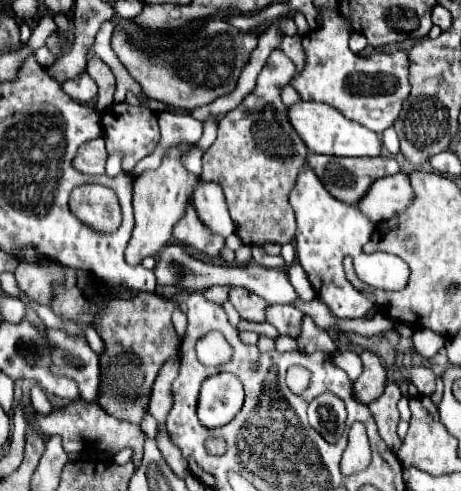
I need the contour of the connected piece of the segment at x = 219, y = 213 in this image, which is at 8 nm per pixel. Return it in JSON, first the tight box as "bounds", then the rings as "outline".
{"bounds":[193,181,235,237],"outline":[[[199,181],[199,185],[195,187],[193,205],[201,223],[209,231],[213,231],[213,235],[229,237],[235,231],[235,225],[229,217],[229,209],[219,185]]]}

